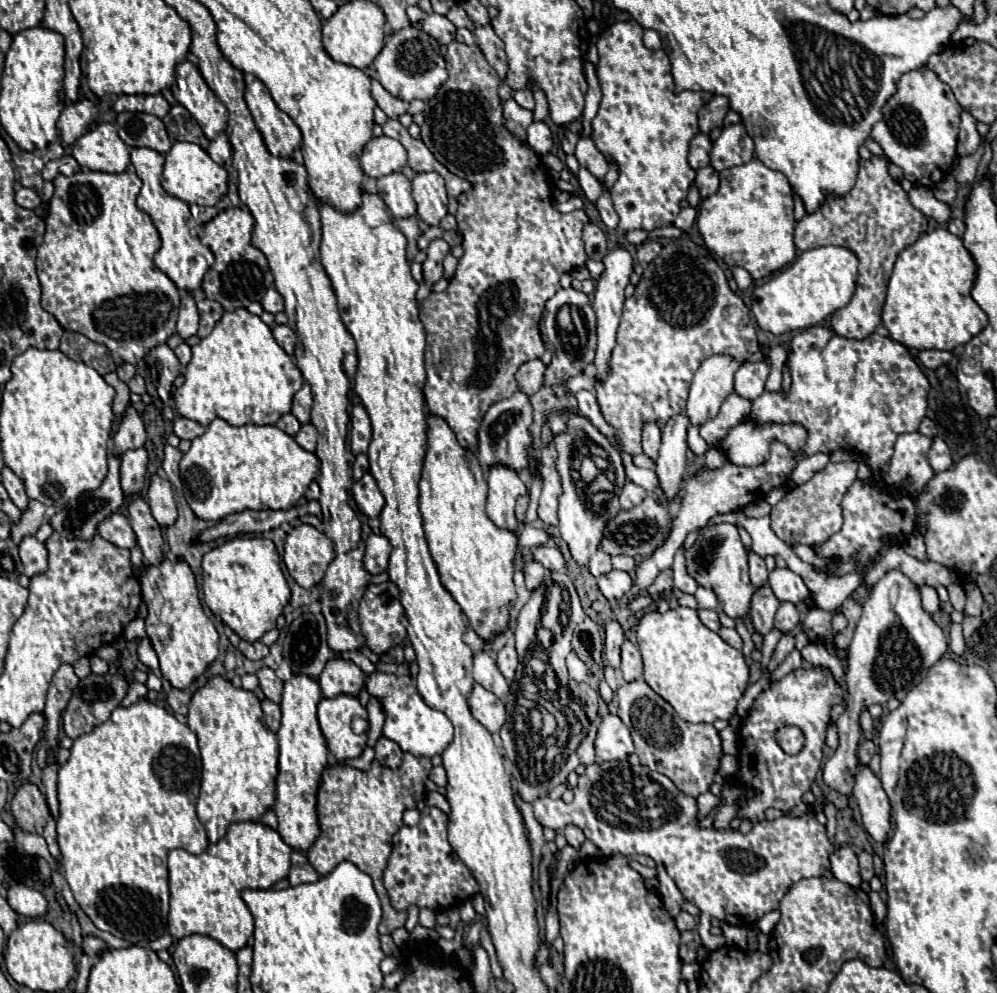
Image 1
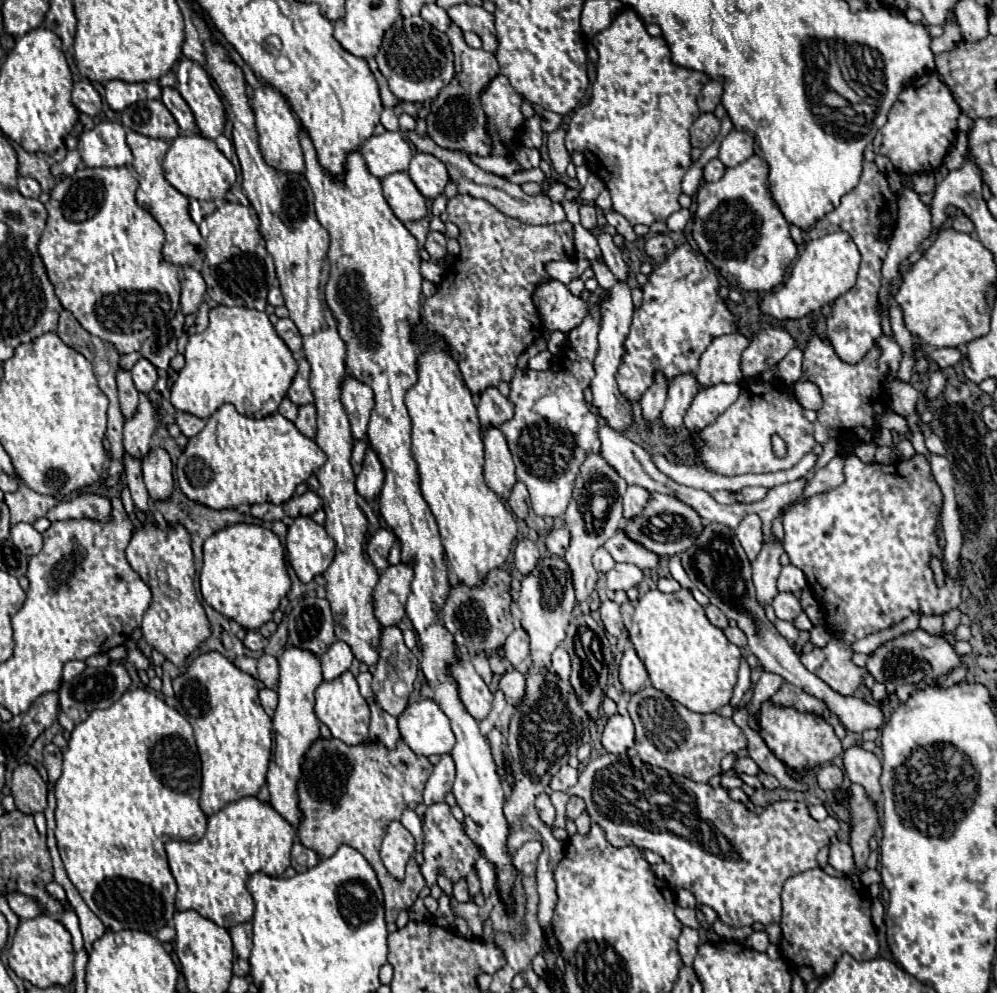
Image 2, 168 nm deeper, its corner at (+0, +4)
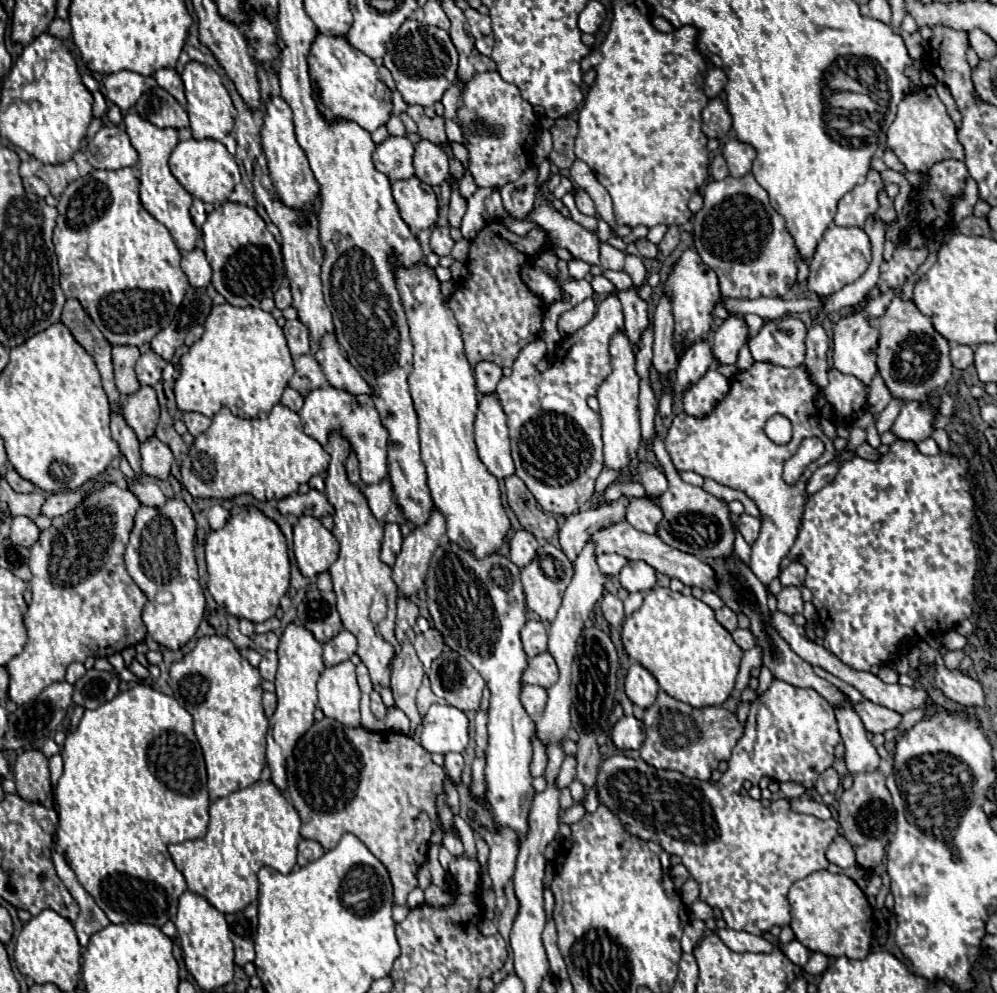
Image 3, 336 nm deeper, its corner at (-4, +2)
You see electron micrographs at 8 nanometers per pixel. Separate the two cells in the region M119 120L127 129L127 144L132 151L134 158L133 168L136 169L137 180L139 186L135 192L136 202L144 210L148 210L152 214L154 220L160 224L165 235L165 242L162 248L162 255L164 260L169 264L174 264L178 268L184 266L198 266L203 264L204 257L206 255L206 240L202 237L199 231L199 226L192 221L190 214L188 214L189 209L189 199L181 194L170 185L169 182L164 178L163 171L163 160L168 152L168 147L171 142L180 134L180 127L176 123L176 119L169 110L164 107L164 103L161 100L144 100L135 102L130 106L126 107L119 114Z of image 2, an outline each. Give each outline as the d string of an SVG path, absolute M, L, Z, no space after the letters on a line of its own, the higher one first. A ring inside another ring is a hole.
M144 100L126 107L119 114L119 120L127 131L173 142L180 134L180 127L161 100Z
M127 131L127 144L132 151L133 168L136 169L139 183L135 192L136 202L141 208L148 210L162 227L165 235L162 248L164 260L178 268L200 267L206 255L206 240L200 234L199 226L192 221L188 214L189 199L164 178L163 160L168 152L169 144L165 140L149 138L132 131Z

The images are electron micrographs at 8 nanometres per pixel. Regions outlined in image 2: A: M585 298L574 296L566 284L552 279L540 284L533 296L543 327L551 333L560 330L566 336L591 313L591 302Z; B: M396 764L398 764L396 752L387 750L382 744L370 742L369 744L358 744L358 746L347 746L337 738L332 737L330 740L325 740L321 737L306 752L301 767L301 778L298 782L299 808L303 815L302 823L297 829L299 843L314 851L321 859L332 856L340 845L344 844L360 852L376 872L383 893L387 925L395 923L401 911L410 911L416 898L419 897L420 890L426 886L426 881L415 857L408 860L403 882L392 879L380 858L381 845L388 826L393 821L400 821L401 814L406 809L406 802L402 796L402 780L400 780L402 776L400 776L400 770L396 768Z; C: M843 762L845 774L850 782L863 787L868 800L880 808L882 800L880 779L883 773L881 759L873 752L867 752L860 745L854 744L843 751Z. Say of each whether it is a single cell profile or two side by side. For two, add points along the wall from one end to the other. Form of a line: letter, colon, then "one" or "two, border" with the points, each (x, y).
A: one
B: one
C: one

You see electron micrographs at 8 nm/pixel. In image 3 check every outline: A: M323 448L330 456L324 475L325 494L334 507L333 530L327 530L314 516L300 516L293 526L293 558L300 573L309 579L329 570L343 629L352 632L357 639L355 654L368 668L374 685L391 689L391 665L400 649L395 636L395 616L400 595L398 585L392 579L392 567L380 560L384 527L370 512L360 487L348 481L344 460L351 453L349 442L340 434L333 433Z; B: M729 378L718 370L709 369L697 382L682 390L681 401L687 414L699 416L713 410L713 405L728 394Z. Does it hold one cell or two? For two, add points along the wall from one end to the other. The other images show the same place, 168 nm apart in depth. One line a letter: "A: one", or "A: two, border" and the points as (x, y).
A: two, border (331, 531), (338, 544), (338, 552), (337, 558), (329, 566), (329, 569)
B: one

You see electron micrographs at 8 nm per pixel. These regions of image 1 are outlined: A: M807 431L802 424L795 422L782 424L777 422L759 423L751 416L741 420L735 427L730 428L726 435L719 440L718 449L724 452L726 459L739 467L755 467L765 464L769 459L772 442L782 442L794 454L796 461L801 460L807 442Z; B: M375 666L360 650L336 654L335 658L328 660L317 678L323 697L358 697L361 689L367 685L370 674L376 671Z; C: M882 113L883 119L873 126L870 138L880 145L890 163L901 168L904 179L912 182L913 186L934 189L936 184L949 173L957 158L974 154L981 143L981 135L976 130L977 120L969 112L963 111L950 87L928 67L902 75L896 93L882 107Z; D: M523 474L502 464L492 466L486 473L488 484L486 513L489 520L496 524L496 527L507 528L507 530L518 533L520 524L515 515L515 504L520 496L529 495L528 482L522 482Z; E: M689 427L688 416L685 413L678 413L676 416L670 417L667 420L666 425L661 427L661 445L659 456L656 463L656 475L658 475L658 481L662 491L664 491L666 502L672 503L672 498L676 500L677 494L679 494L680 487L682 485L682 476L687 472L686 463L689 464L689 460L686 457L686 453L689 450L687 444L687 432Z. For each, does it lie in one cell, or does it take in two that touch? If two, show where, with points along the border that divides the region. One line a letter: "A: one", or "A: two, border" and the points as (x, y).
A: one
B: two, border (338, 654), (345, 659), (353, 661), (368, 676)
C: two, border (963, 111), (960, 115), (956, 143), (956, 152), (959, 156)
D: one
E: one

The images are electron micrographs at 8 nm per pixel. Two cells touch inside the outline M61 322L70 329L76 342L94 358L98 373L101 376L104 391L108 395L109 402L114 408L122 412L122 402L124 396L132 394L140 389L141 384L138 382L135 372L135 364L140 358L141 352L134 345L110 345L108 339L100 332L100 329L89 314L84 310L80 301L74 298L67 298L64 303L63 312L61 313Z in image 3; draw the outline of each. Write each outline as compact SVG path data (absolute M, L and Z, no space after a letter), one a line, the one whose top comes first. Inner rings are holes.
M67 298L61 313L61 322L70 329L76 342L94 358L98 373L101 376L104 391L108 395L109 402L114 408L122 412L124 396L120 395L114 382L114 370L112 365L112 345L89 314L84 310L80 301Z
M112 345L111 358L114 370L114 382L121 396L132 394L140 389L135 372L135 364L141 352L134 345Z

